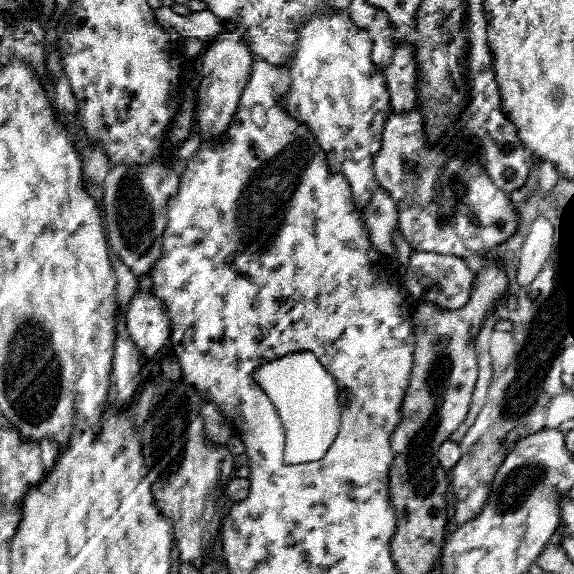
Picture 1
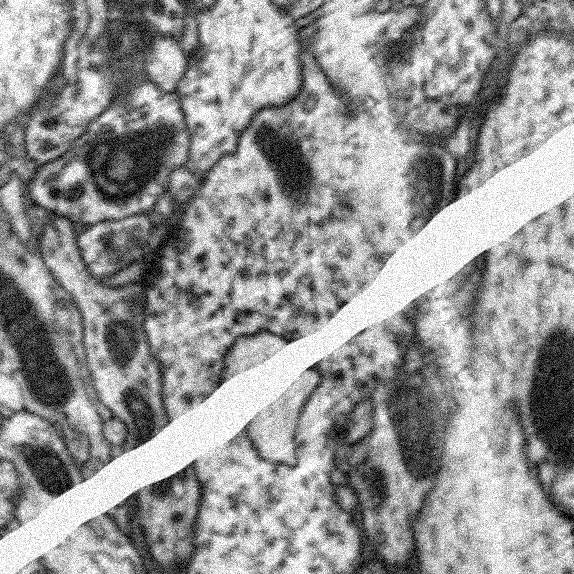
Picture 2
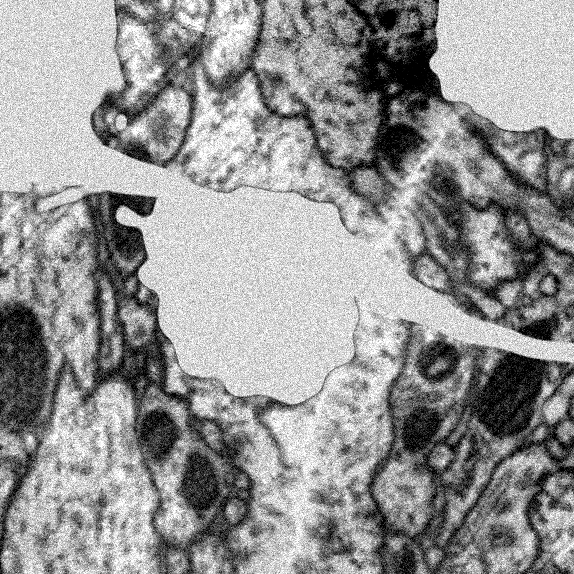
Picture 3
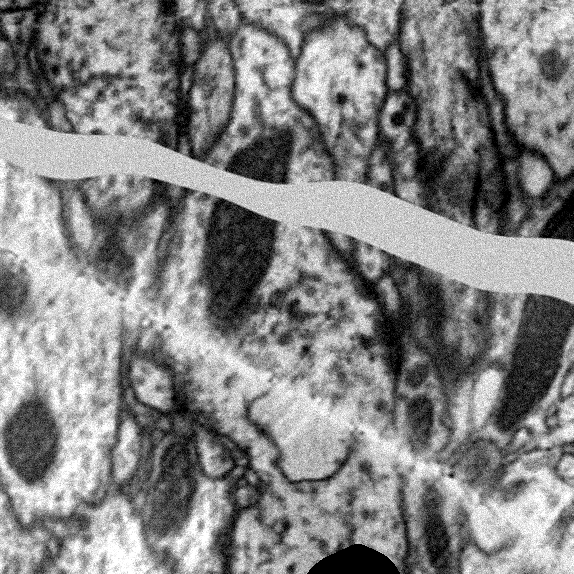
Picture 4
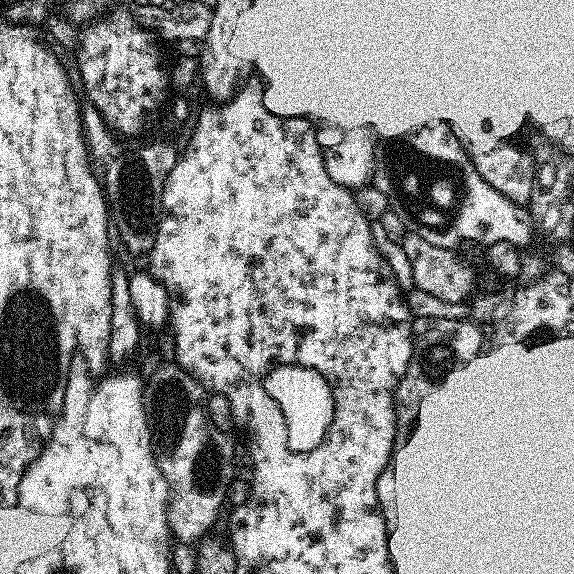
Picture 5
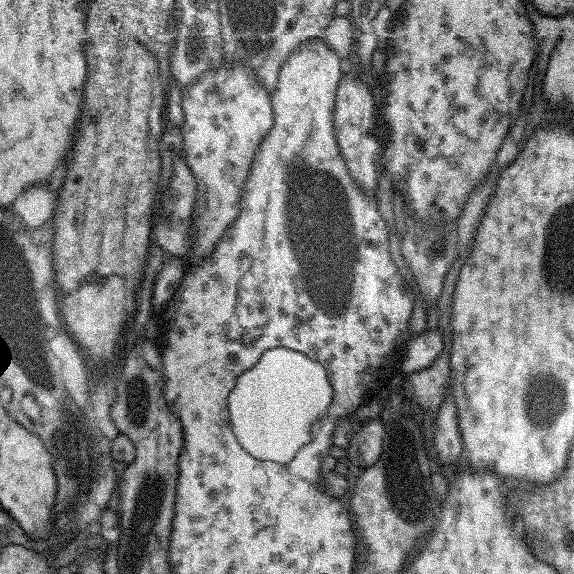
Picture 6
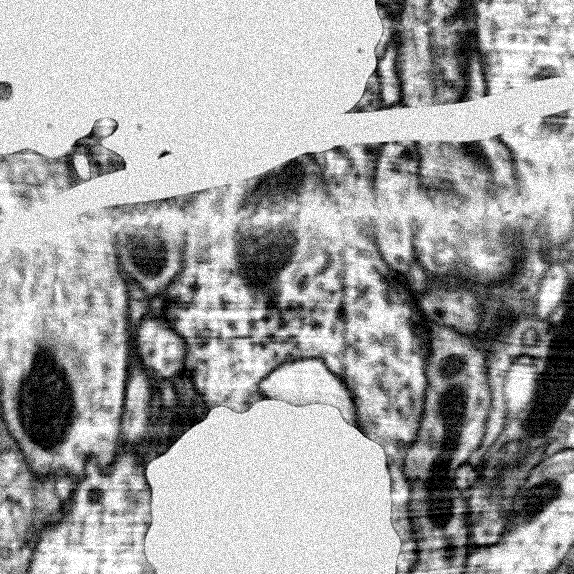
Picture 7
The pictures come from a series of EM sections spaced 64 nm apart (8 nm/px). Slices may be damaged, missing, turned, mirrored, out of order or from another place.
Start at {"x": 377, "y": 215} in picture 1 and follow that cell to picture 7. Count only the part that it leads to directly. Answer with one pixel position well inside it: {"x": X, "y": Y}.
{"x": 394, "y": 236}

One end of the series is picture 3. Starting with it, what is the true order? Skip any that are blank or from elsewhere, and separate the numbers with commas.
3, 5, 2, 1, 7, 4, 6

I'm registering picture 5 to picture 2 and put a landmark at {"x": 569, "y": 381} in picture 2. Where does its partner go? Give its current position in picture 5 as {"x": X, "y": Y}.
{"x": 22, "y": 349}

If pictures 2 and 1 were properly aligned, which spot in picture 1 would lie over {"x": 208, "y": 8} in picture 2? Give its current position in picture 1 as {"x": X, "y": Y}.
{"x": 361, "y": 20}

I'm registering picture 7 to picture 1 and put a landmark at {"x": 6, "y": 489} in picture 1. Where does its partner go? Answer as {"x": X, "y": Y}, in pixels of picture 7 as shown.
{"x": 20, "y": 511}

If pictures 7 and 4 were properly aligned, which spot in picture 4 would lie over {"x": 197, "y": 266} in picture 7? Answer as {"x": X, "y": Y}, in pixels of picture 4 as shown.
{"x": 168, "y": 276}

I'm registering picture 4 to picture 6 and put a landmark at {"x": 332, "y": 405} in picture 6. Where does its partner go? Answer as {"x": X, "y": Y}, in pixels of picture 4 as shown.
{"x": 246, "y": 431}

